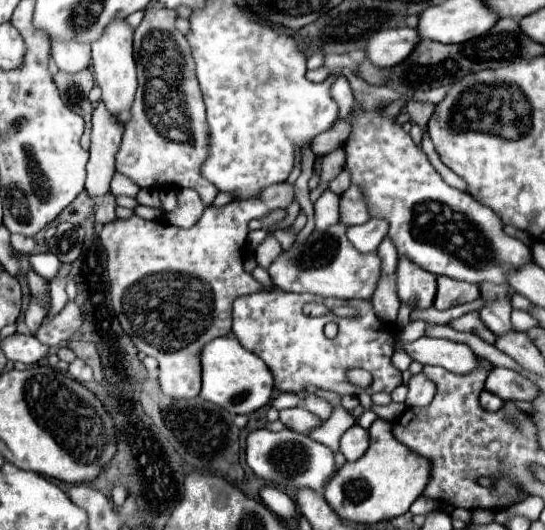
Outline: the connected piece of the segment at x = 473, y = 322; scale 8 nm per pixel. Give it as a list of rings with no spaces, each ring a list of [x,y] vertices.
[[[479,312],[463,314],[461,318],[451,320],[449,326],[455,328],[455,330],[459,330],[459,332],[475,332],[477,336],[481,336],[481,338],[483,338],[485,342],[489,342],[489,344],[495,344],[495,340],[497,340],[497,336],[495,336],[495,334],[481,322]]]

